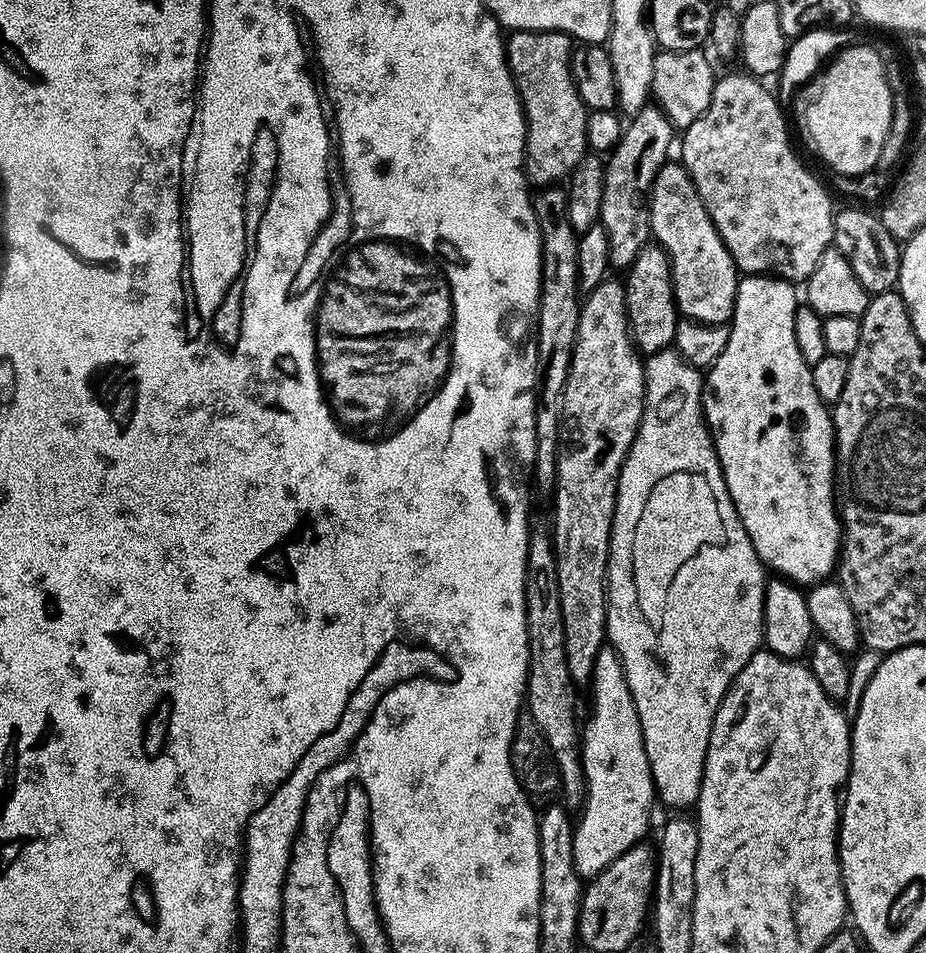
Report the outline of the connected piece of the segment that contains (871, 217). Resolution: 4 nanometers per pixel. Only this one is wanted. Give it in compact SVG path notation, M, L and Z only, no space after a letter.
M856 206L860 208L843 208L841 207L836 213L836 221L834 222L834 230L832 231L832 239L834 247L843 254L850 266L854 270L854 274L858 278L858 282L862 282L864 289L870 294L878 292L893 291L900 282L900 254L901 245L896 237L891 236L884 223L880 220L879 215L875 211L867 212L867 207Z

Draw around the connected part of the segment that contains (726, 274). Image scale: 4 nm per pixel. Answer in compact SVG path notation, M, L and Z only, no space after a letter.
M665 163L656 176L652 187L650 207L652 209L652 236L668 253L668 260L672 264L672 289L676 295L676 307L681 317L709 325L727 325L732 318L732 311L736 305L736 291L742 276L736 267L730 250L722 242L722 238L709 214L707 206L700 200L687 168L683 163Z

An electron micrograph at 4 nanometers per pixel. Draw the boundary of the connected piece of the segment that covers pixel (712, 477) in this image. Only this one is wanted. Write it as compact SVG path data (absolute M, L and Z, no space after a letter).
M676 350L653 352L644 365L644 413L638 426L638 434L628 451L626 462L620 471L616 509L610 538L608 555L608 617L606 618L606 640L620 664L624 668L624 677L630 686L634 706L644 735L646 754L650 762L652 780L656 784L659 803L669 804L672 810L691 809L700 797L700 779L704 777L704 763L708 753L708 743L712 733L712 723L718 706L724 695L736 680L736 675L752 661L752 655L761 651L764 638L764 592L766 569L760 563L758 554L752 545L752 539L746 534L734 502L728 493L724 481L724 471L716 457L716 446L712 443L712 434L704 418L702 399L702 372L684 359Z

